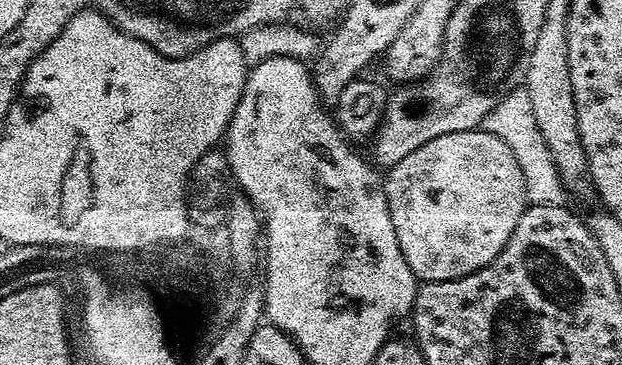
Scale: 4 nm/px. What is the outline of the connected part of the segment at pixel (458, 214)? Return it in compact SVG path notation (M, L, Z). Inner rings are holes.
M482 129L445 133L445 137L425 141L421 149L413 149L409 157L401 157L386 172L385 186L387 208L393 217L393 229L397 229L401 253L405 253L405 261L409 261L416 280L423 283L453 281L489 265L505 249L505 241L509 241L513 229L517 229L517 221L521 221L529 206L525 177L521 165L517 165L517 157L513 157L513 149L501 137L493 137L493 133Z

